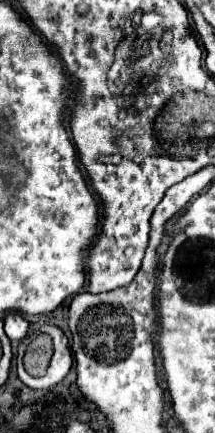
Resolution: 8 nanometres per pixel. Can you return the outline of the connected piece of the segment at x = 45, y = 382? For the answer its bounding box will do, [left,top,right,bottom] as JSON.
[17,325,73,389]

